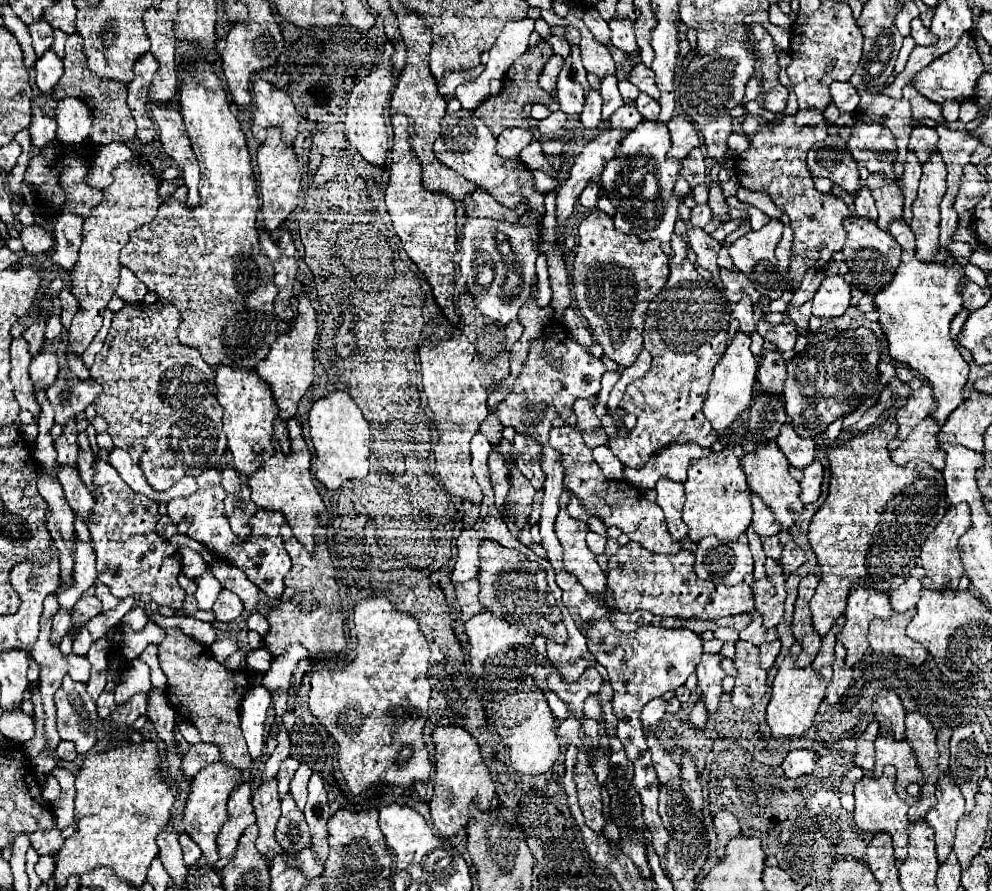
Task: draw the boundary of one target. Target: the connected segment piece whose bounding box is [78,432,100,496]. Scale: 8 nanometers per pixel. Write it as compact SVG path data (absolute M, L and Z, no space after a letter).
M80 432L78 436L78 446L80 446L80 458L78 458L78 472L80 472L80 478L82 482L86 484L86 488L90 490L92 496L98 496L100 488L94 484L94 454L90 450L90 442L88 442L88 436L86 432Z

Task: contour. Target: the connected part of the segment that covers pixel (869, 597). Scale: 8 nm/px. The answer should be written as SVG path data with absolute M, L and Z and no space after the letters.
M854 586L848 596L846 608L846 624L838 634L838 642L846 648L846 664L852 668L868 648L868 626L874 618L890 618L892 608L888 602L888 594L876 592L872 588Z

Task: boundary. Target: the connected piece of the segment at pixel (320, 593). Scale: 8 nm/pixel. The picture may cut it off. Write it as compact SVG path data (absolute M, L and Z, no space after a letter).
M288 524L282 526L284 546L292 558L292 568L286 576L286 590L282 598L270 608L268 624L270 630L264 636L264 648L272 656L282 656L290 644L302 644L312 654L342 654L346 652L344 636L344 614L340 604L340 594L336 581L334 566L330 556L316 552L310 554L292 534Z

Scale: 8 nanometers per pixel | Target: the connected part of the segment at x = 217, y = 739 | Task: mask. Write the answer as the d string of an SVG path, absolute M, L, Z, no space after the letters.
M166 630L164 642L158 646L158 656L160 666L168 678L166 696L176 714L198 728L202 742L220 746L222 762L240 770L248 770L252 766L252 756L248 754L240 730L240 702L246 690L252 686L250 672L224 668L212 658L210 650L205 650L202 644L182 634L180 630Z

